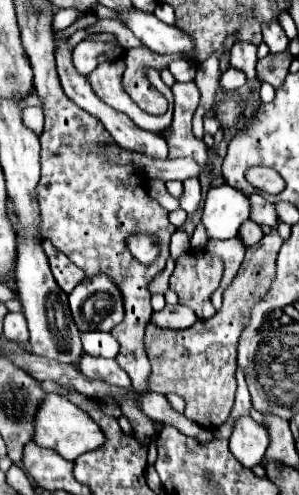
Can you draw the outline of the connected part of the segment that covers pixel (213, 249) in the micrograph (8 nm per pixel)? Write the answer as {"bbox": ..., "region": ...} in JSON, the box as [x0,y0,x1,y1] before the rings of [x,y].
{"bbox":[205,237,245,309],"region":[[[233,237],[233,239],[227,239],[227,241],[209,241],[207,247],[205,247],[205,253],[211,255],[211,257],[219,257],[223,261],[223,267],[225,267],[223,277],[221,277],[221,285],[211,295],[213,307],[219,309],[221,307],[221,301],[223,301],[223,291],[231,285],[233,277],[239,271],[239,265],[241,265],[243,255],[245,255],[245,247],[241,245],[241,241],[237,241]]]}

